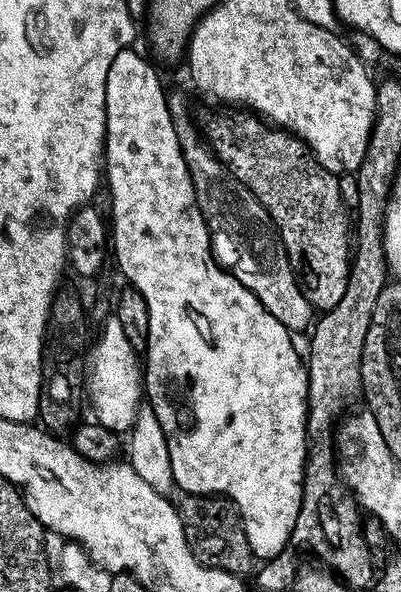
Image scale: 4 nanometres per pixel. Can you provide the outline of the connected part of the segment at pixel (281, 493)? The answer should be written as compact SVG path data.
M125 50L117 54L106 76L102 172L106 177L106 188L108 184L108 196L112 199L110 252L114 257L114 264L116 260L121 274L128 279L127 283L136 288L142 298L146 298L146 310L150 310L150 338L146 349L148 364L146 360L142 368L142 392L165 431L175 487L184 494L223 496L231 500L236 505L240 519L244 521L253 557L260 559L261 556L261 561L267 562L289 547L294 522L298 522L304 489L304 463L308 457L308 370L302 359L301 349L300 352L296 349L296 344L292 341L295 340L293 333L288 331L288 327L278 322L278 318L274 318L274 314L270 314L270 310L266 310L255 294L246 290L246 286L242 286L242 282L238 282L238 278L234 278L227 267L218 263L212 250L213 237L210 235L209 221L194 198L194 182L190 182L190 170L186 170L178 134L174 134L166 88L160 85L160 76L152 69L151 62L143 60L134 51Z

